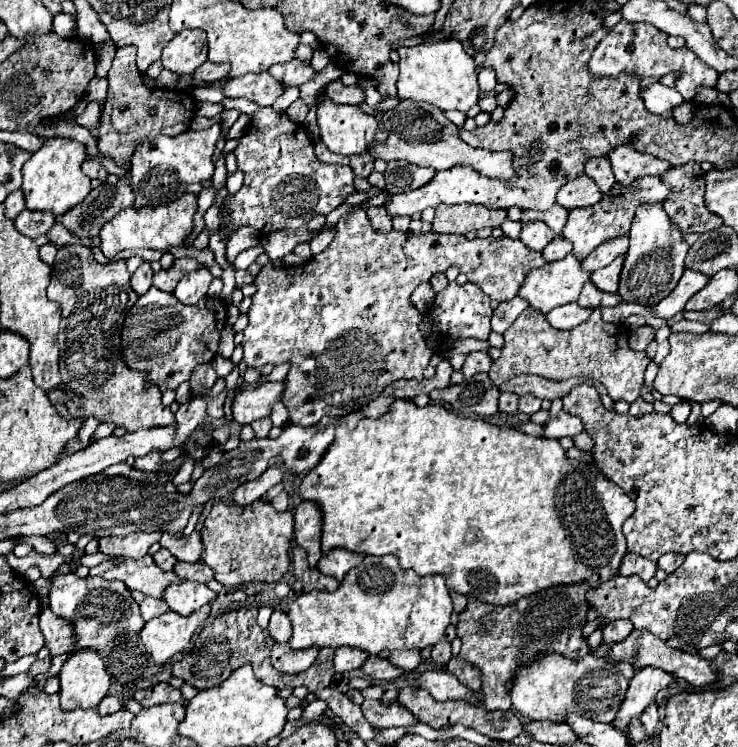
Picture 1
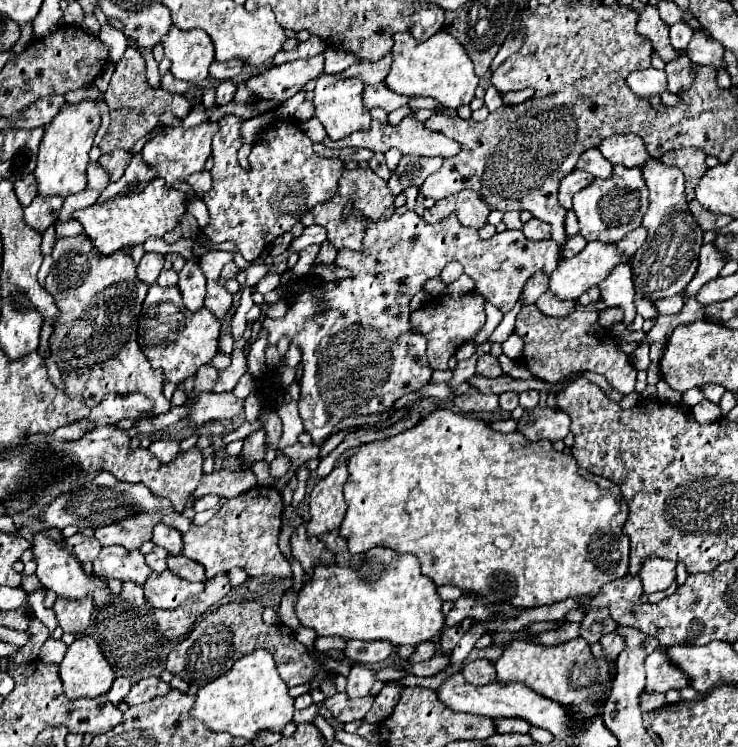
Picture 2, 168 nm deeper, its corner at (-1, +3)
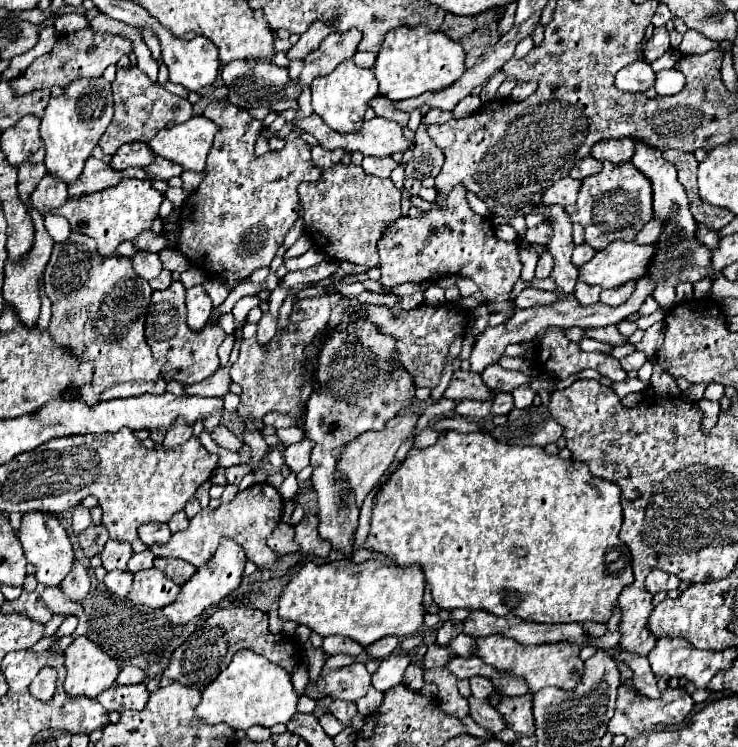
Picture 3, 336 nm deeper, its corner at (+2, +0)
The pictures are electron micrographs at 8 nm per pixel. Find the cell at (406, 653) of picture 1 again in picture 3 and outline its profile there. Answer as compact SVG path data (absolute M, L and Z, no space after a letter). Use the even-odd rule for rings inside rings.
M431 644L425 658L423 658L423 666L425 668L437 668L437 666L445 666L449 660L453 658L453 652L449 648L443 648L439 644Z

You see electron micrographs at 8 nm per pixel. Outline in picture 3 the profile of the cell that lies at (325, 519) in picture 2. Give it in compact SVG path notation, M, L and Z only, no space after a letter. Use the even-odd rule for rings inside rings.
M399 414L395 418L391 418L383 430L379 432L365 432L361 434L357 440L351 440L347 446L345 446L345 452L341 454L341 460L339 460L339 466L337 466L337 476L341 472L345 472L349 476L349 484L351 484L351 490L355 494L355 500L357 504L361 506L365 496L371 492L371 488L381 480L381 476L385 474L385 470L391 466L391 462L395 460L395 454L399 450L399 446L405 442L405 440L411 440L415 436L415 426L419 422L419 414Z

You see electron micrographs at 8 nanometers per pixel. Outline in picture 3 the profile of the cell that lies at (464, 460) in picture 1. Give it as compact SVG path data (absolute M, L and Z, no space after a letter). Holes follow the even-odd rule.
M449 430L447 432L447 436L445 438L441 438L435 446L431 446L431 448L423 448L423 450L417 450L417 448L413 448L411 452L409 452L409 456L407 456L407 460L391 474L391 478L383 484L383 488L381 488L381 492L377 494L377 498L375 498L375 506L373 506L373 518L371 518L371 532L369 532L369 538L367 538L367 542L365 542L365 548L369 548L369 550L375 550L375 552L379 552L379 554L385 554L387 558L391 558L397 566L409 566L409 564L417 564L417 566L421 566L423 568L423 572L425 572L425 578L427 578L427 582L431 584L431 590L433 590L433 600L437 602L437 606L439 608L443 608L443 610L455 610L455 608L469 608L469 610L487 610L487 612L491 612L491 614L495 614L495 616L505 616L505 614L509 614L509 612L513 612L513 614L517 614L521 620L525 620L525 622L551 622L551 624L555 624L555 622L599 622L599 624L605 624L609 618L611 618L611 612L613 612L613 608L617 606L617 598L619 598L619 594L621 594L621 590L625 588L625 586L629 586L629 584L633 584L633 572L631 572L631 552L629 552L629 548L621 542L621 538L619 538L619 528L621 528L621 522L623 522L623 512L621 512L621 502L619 502L619 496L621 496L621 490L617 488L617 484L613 484L613 482L607 482L607 480L601 480L601 478L597 478L597 476L593 476L591 472L589 472L589 466L585 464L585 462L573 462L573 460L561 460L559 456L547 456L545 452L543 452L543 448L541 446L507 446L507 444L499 444L497 440L493 440L493 436L491 434L485 434L485 432L471 432L471 434L459 434L459 432L453 432L453 430Z

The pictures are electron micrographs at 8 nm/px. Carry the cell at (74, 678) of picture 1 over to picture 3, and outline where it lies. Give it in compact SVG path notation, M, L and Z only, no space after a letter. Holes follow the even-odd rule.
M87 636L75 638L65 650L65 668L65 692L87 698L97 698L101 692L111 688L119 674L117 660L107 656Z

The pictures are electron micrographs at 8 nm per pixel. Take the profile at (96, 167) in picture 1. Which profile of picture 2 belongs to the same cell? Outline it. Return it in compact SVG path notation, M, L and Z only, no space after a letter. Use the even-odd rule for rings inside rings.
M118 149L118 151L108 153L108 155L102 155L102 157L98 159L98 163L100 163L100 165L106 169L106 173L110 175L110 183L118 181L118 179L124 175L124 169L128 167L130 157L132 157L132 155L130 155L128 151Z

